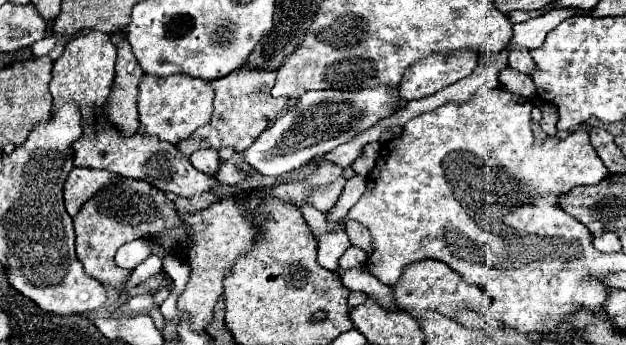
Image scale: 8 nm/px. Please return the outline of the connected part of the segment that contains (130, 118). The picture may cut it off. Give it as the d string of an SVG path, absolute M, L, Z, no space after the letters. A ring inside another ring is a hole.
M112 33L110 41L118 49L116 59L116 79L112 93L106 103L106 117L122 131L122 135L130 135L138 131L138 83L142 79L142 69L132 53L130 43L122 33Z

